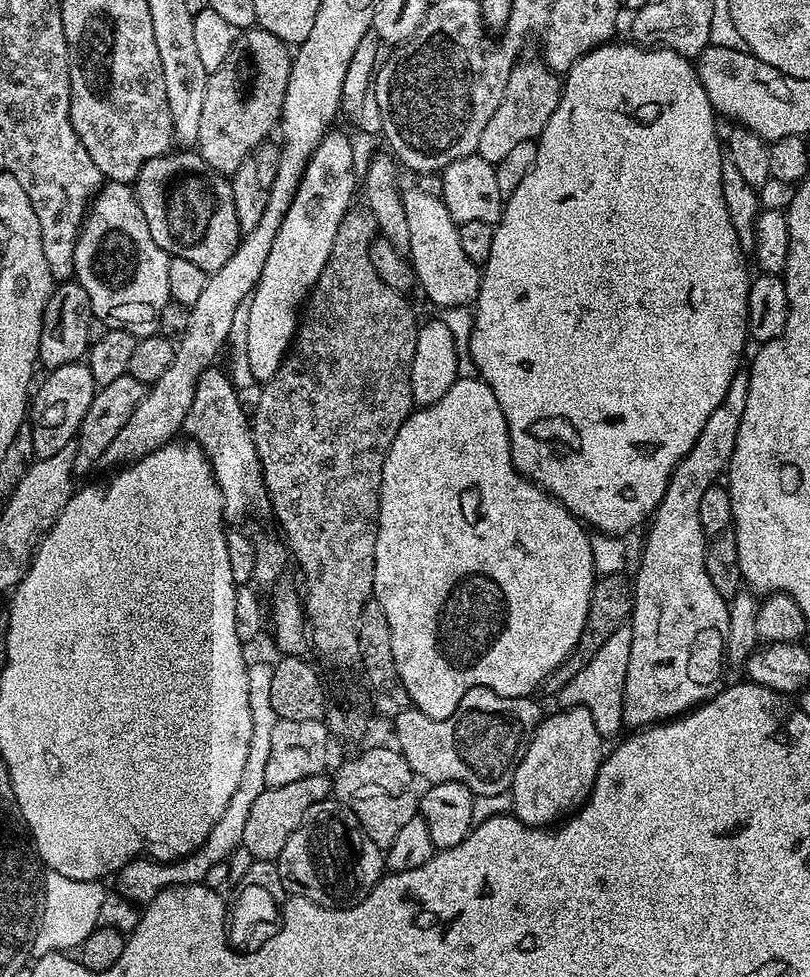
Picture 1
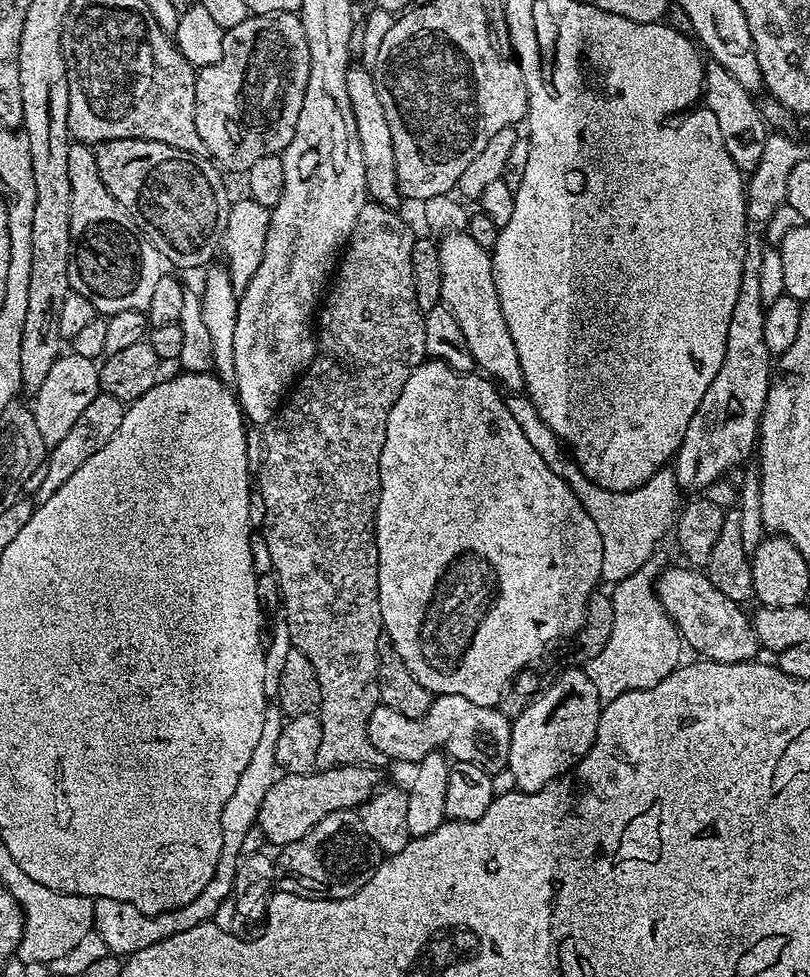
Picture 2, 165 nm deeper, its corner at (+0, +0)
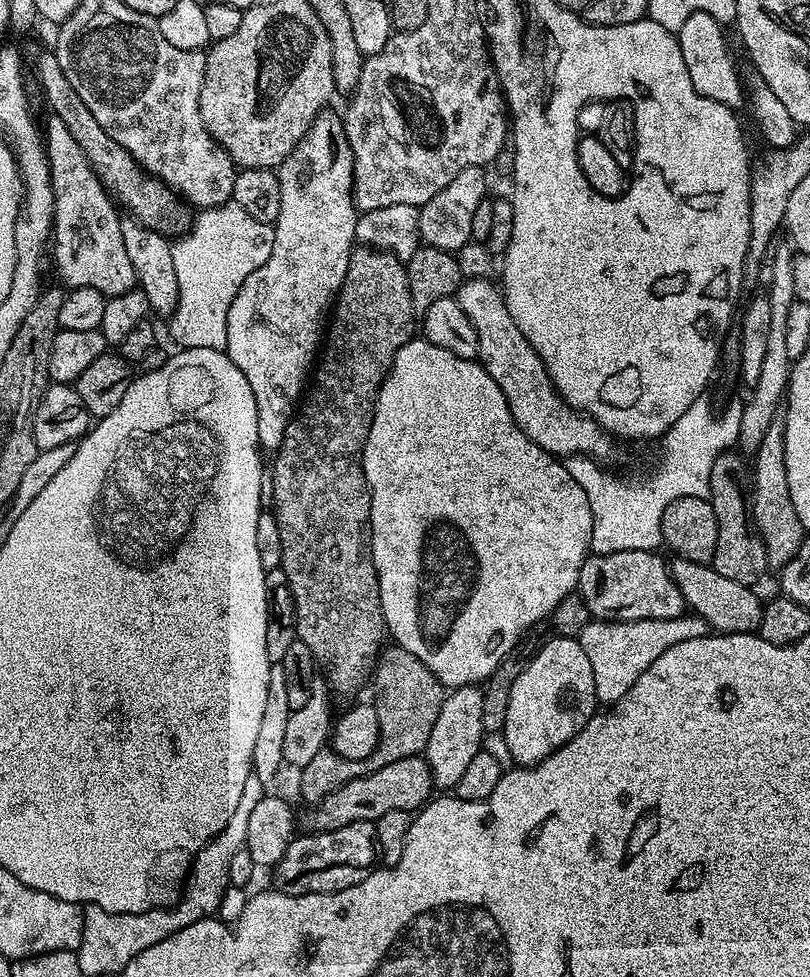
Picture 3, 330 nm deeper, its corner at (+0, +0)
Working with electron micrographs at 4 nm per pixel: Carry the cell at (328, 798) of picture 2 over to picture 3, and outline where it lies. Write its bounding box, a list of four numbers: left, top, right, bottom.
[304,755,433,833]

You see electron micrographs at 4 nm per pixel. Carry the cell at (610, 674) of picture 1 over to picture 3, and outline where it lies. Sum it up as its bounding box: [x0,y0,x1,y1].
[578,614,710,706]

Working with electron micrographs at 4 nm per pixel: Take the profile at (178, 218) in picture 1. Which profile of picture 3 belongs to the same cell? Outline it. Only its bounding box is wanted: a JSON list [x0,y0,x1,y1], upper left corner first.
[36,50,194,238]

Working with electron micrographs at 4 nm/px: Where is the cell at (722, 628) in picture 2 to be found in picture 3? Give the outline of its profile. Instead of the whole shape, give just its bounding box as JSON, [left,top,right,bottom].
[578,550,686,620]

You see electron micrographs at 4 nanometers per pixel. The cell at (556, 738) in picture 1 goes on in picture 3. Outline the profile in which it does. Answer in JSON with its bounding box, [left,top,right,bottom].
[502,634,598,766]

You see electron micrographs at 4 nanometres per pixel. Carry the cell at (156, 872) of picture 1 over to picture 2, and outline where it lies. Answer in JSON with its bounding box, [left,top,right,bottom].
[92,706,286,958]

